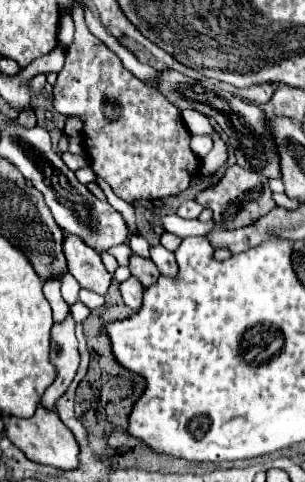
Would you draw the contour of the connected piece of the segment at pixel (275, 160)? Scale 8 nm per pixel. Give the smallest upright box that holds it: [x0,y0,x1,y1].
[146,70,280,178]

